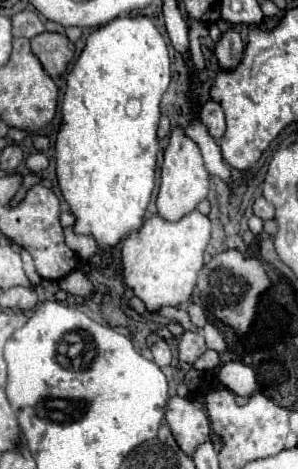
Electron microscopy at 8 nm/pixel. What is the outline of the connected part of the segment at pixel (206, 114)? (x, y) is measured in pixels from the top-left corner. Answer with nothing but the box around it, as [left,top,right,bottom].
[200,101,226,139]

